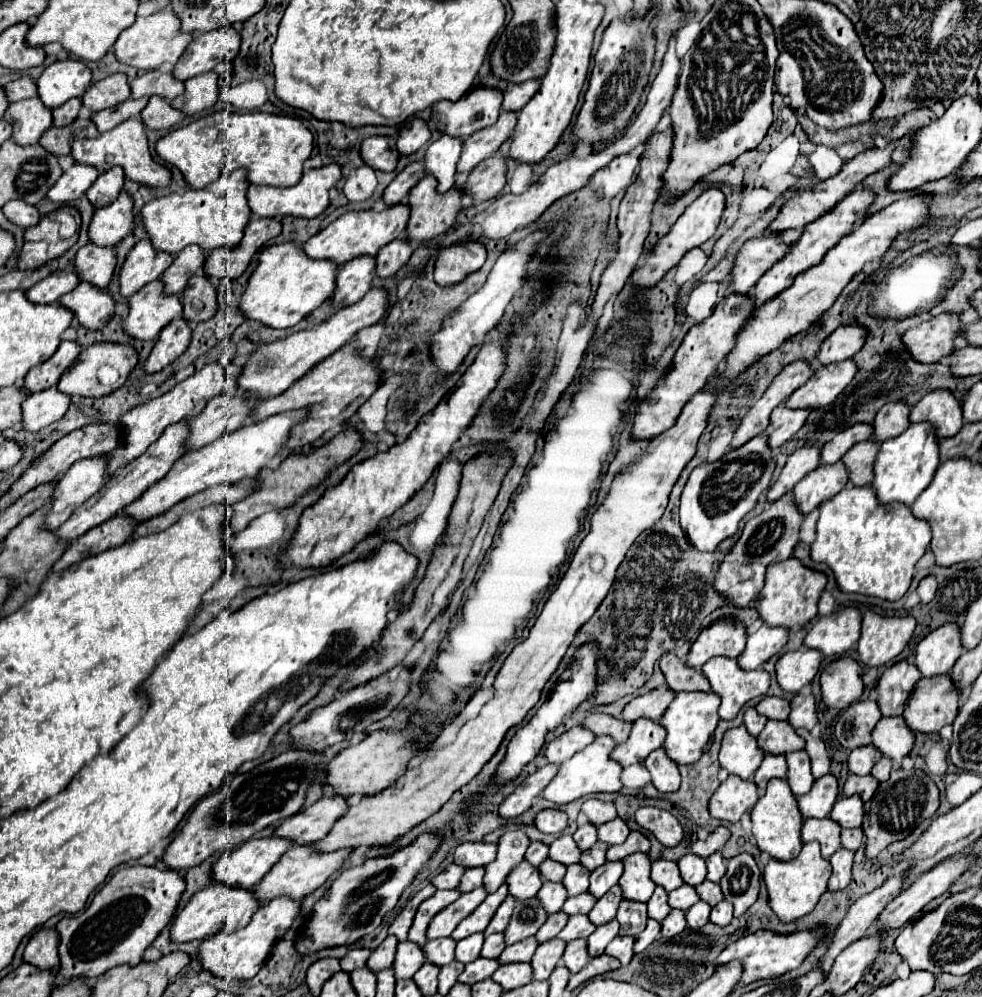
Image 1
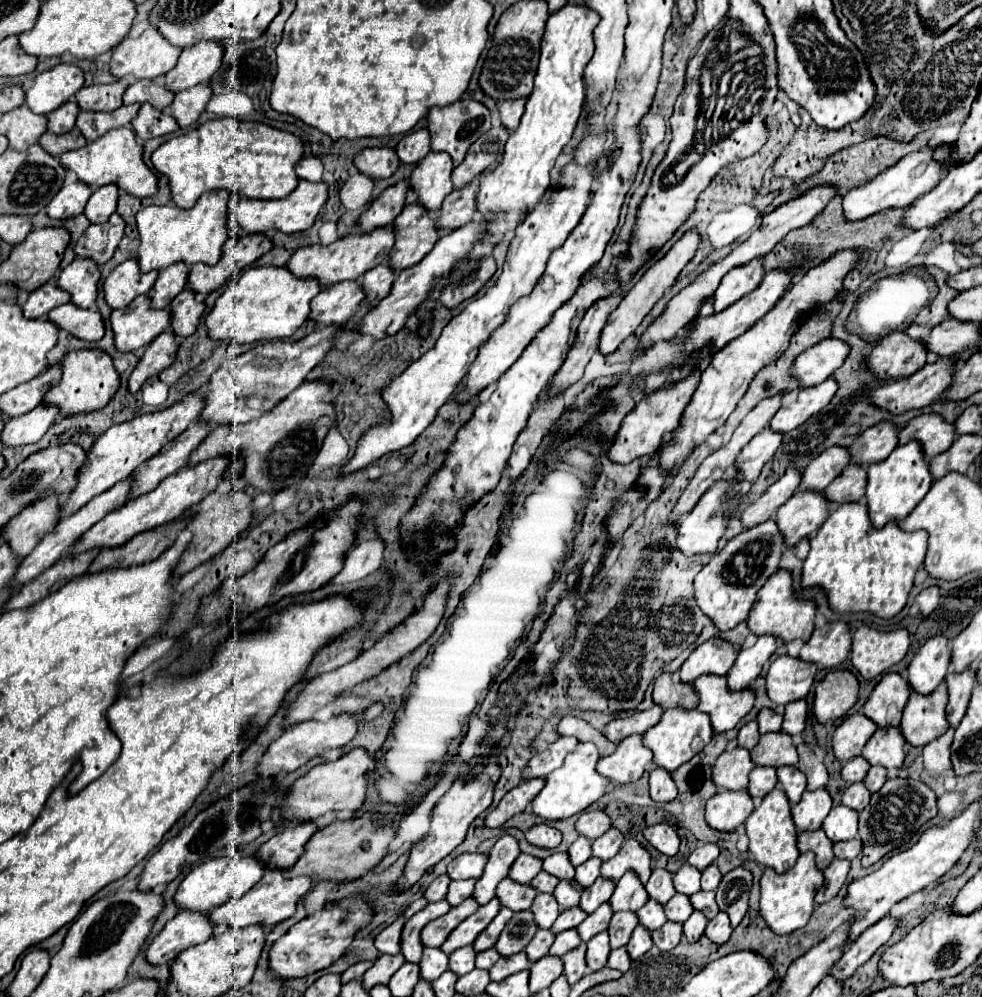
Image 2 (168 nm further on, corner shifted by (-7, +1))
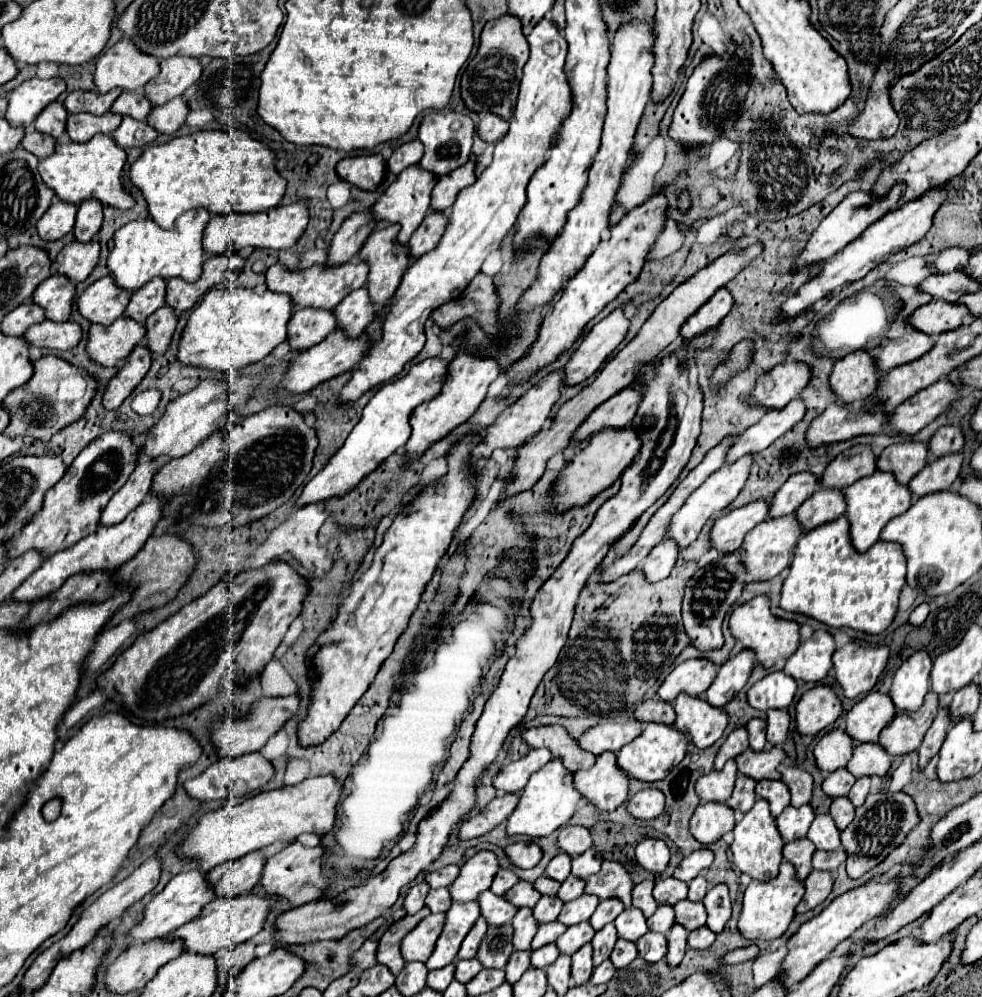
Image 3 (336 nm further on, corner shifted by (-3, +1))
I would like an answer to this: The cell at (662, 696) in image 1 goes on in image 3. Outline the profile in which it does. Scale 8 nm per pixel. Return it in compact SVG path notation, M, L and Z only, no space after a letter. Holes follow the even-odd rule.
M600 721L592 729L584 731L582 737L578 739L580 749L600 755L606 751L618 753L626 743L634 741L642 733L642 723L640 721L630 721L630 723L612 723L612 721Z

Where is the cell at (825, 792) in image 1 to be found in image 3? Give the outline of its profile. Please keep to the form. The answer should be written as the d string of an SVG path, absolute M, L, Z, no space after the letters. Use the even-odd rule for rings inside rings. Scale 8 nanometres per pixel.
M788 805L776 817L776 827L780 829L780 835L782 835L784 843L790 843L790 841L806 837L812 821L814 821L814 811L812 811L810 805L802 805L798 809Z

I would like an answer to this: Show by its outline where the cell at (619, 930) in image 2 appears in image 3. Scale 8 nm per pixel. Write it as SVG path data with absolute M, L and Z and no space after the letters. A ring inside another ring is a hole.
M608 923L606 927L602 927L594 939L592 939L592 947L594 947L594 955L592 955L592 961L594 961L594 967L598 967L604 959L610 957L612 949L614 949L614 943L616 943L616 927L612 923Z

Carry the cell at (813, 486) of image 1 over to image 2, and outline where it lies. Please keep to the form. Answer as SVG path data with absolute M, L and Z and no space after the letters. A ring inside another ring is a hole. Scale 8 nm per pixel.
M796 491L776 513L776 523L784 533L786 545L794 545L804 535L814 535L822 521L830 515L832 507L834 505L828 505L828 501L824 501L824 491Z

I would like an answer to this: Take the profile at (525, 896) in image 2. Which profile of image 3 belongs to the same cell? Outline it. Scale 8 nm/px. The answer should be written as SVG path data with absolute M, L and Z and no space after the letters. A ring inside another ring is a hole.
M490 891L480 893L480 897L476 899L480 905L480 917L486 919L488 927L500 927L512 921L512 917L516 915L514 905L510 905L504 897L498 897Z

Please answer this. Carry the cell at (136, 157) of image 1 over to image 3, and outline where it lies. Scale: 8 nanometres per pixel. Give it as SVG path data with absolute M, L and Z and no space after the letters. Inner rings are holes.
M94 135L88 143L58 141L54 153L38 163L38 171L44 183L66 203L78 205L86 199L96 199L102 205L130 209L134 207L134 199L122 189L120 183L124 161L126 161L124 149L120 149L110 135Z

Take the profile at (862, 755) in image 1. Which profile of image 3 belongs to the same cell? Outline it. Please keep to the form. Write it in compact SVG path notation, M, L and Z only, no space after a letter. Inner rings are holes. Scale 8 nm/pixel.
M838 769L834 773L830 773L824 783L822 783L822 791L828 795L828 797L846 797L850 787L854 785L854 775L848 773L846 769Z

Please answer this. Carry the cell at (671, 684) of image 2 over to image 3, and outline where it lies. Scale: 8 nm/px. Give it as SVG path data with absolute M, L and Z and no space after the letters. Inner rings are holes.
M654 697L654 699L648 699L642 705L638 705L634 709L634 717L638 721L644 721L644 723L654 721L654 723L666 723L666 725L670 725L670 723L674 723L676 713L674 713L674 709L672 709L670 703Z

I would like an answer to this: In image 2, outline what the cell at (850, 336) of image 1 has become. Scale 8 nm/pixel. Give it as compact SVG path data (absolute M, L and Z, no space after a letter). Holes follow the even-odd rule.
M826 337L820 343L816 343L812 349L800 353L790 373L804 387L818 385L844 363L844 357L848 357L848 353L850 353L848 343L834 337Z

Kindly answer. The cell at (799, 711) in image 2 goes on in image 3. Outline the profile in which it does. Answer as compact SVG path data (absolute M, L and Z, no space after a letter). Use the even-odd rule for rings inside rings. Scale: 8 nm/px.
M768 711L766 713L766 739L770 745L782 745L786 735L788 735L788 725L790 725L790 717L786 711Z

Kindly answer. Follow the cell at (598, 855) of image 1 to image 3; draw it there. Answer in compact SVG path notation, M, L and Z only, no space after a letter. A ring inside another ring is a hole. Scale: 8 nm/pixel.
M568 877L568 879L560 885L556 897L560 897L560 901L568 903L568 901L574 901L576 897L580 897L582 893L584 893L584 881L580 881L580 879L576 879L576 877Z

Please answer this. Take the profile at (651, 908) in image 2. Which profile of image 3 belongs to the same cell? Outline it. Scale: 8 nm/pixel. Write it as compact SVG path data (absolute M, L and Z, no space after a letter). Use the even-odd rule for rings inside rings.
M634 907L622 911L616 917L614 925L616 925L616 931L618 931L618 939L626 939L626 941L632 941L632 943L638 941L648 931L646 917L640 913L640 909L634 909Z

